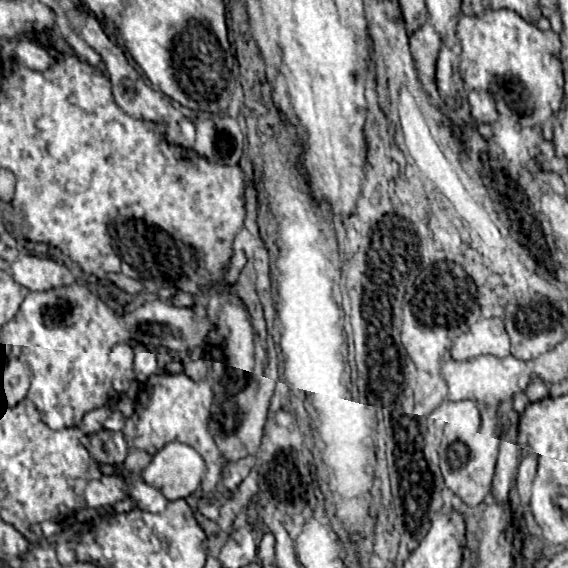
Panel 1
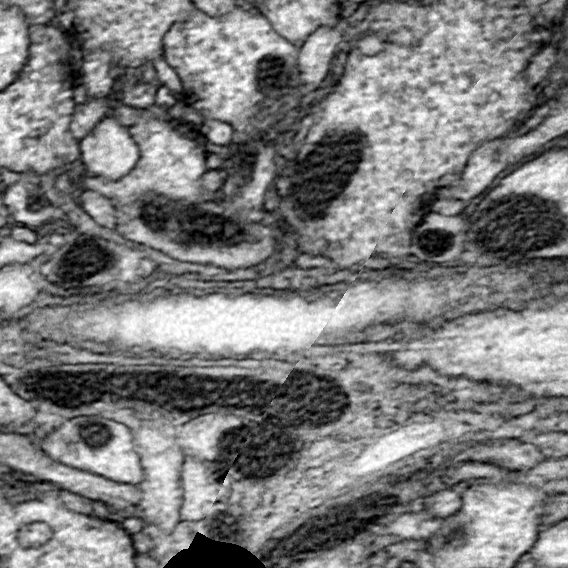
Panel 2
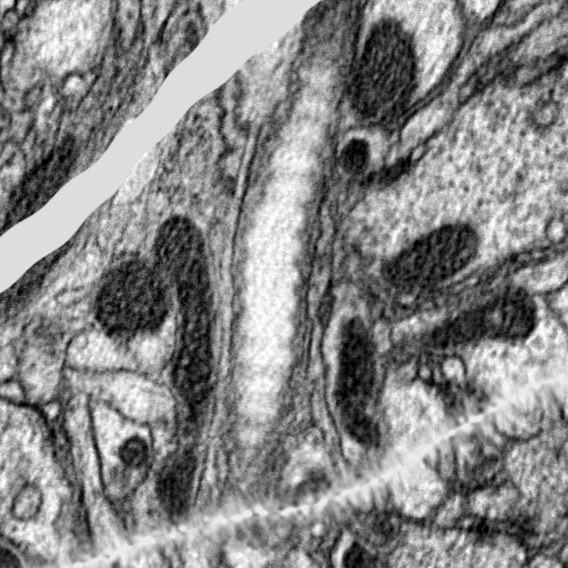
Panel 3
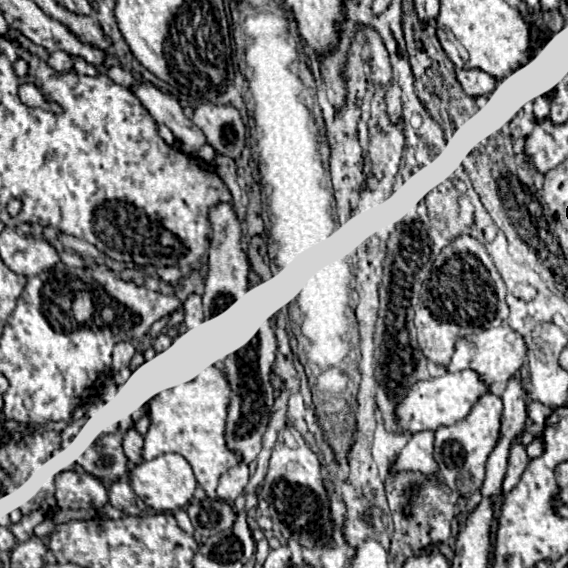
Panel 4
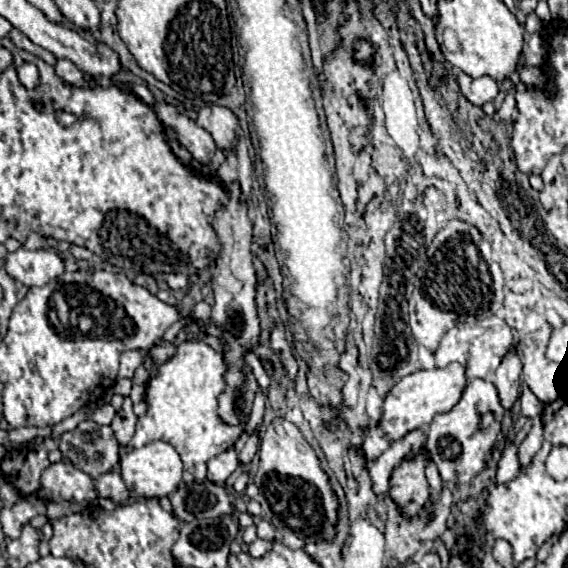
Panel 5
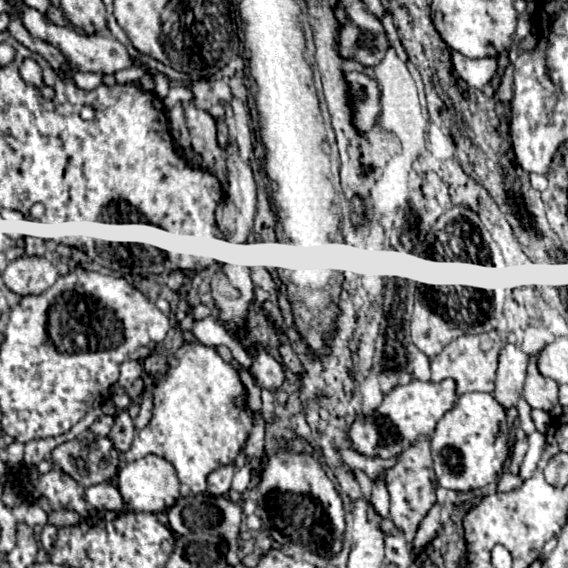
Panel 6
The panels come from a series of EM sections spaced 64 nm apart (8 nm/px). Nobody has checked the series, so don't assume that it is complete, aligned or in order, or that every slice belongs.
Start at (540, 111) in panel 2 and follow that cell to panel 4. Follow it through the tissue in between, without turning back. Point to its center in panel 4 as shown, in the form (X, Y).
(120, 76)

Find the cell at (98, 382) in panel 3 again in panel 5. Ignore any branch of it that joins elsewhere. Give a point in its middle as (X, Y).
(415, 401)

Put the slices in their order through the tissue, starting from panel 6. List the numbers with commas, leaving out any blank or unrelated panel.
6, 5, 4, 3, 2, 1

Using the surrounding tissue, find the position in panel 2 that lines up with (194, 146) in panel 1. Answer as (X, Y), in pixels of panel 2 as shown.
(433, 213)

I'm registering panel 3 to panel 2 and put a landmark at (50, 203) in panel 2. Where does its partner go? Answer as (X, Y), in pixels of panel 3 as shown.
(356, 545)

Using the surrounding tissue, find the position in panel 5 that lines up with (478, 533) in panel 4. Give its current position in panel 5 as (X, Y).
(473, 527)

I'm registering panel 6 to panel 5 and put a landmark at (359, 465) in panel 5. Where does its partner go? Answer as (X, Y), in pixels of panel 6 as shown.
(359, 473)

